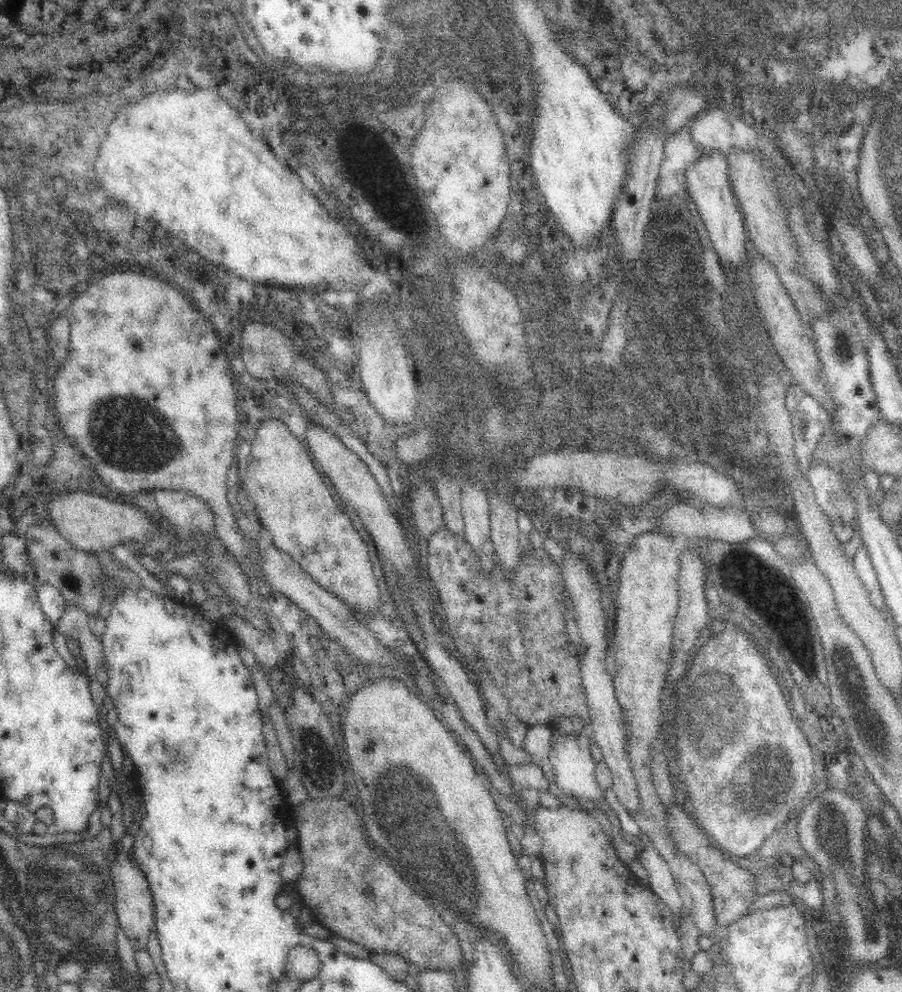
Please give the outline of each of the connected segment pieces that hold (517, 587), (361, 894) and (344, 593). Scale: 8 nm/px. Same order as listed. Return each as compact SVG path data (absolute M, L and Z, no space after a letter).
M445 526L442 527L434 536L428 541L427 545L428 560L426 560L426 566L428 566L428 578L432 582L432 586L436 588L436 594L438 594L438 600L446 612L446 624L448 624L448 634L454 640L456 650L458 650L459 660L464 664L465 670L470 673L470 676L474 681L477 681L479 687L480 677L478 676L479 668L478 662L482 662L482 666L485 668L485 673L489 675L502 695L508 700L510 711L512 714L517 715L518 720L521 720L528 726L534 726L537 724L544 725L556 725L556 719L559 717L569 718L573 722L580 722L588 731L591 724L591 718L589 715L589 706L587 705L587 698L585 695L585 688L583 687L583 678L581 677L581 664L579 659L574 659L574 656L570 654L568 644L571 641L567 633L567 620L565 614L567 613L567 606L565 606L566 595L564 591L564 580L560 565L551 558L544 548L532 548L525 551L521 546L518 546L518 564L514 566L514 570L505 570L501 565L501 562L494 558L494 570L490 574L482 572L479 556L475 553L474 547L465 539L465 533L454 534L454 531L448 530Z
M307 796L300 805L293 808L292 813L294 814L294 826L297 830L297 847L303 860L303 872L294 883L294 886L297 894L310 908L315 909L316 906L331 906L332 911L337 917L337 921L348 920L349 932L347 937L342 936L342 926L334 926L332 931L330 931L332 934L338 934L338 937L340 938L348 938L348 941L354 940L354 943L358 943L360 948L368 950L371 954L392 953L400 955L409 964L414 964L414 966L419 969L440 968L445 971L455 972L465 963L466 959L462 953L460 943L458 943L458 937L452 931L451 926L444 924L444 922L442 922L442 918L438 916L438 912L436 912L432 906L428 906L428 904L426 904L426 902L424 902L424 900L422 900L422 898L420 898L420 896L418 896L418 894L416 894L416 892L414 892L414 890L412 890L412 888L410 888L410 886L400 878L400 876L396 876L396 874L392 872L392 868L388 868L388 864L378 864L378 862L382 862L382 858L378 858L378 854L372 854L372 850L368 848L368 842L366 842L364 832L362 832L362 819L358 817L358 814L356 814L354 808L349 802L346 802L346 800L340 797L312 799L312 797Z
M268 418L266 422L259 423L254 436L251 437L251 453L247 464L246 475L243 481L240 481L243 482L242 497L246 505L254 507L259 522L270 532L275 547L289 554L291 559L314 579L314 582L330 594L341 598L357 614L362 611L378 610L380 592L372 573L366 543L354 528L349 515L343 511L332 487L315 464L307 447L292 434L285 422Z

